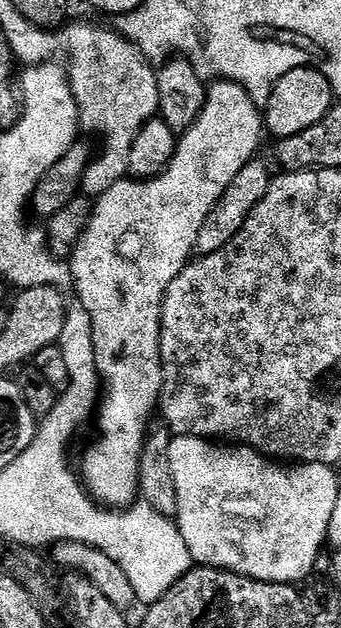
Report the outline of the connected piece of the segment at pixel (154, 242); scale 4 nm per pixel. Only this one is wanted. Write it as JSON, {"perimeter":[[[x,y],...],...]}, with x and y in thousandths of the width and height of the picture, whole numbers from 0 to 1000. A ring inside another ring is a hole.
{"perimeter":[[[630,129],[607,140],[604,162],[563,202],[545,212],[531,213],[522,221],[522,237],[510,242],[504,260],[484,269],[469,280],[446,282],[437,288],[399,288],[390,285],[361,285],[340,291],[340,298],[317,298],[305,311],[293,311],[276,320],[270,349],[223,393],[214,409],[202,411],[205,438],[211,455],[229,465],[223,473],[226,484],[240,487],[246,495],[270,508],[270,540],[276,541],[276,557],[282,559],[282,584],[287,586],[287,604],[293,608],[293,643],[282,653],[282,672],[287,670],[287,702],[264,709],[264,717],[240,728],[240,747],[235,758],[279,799],[296,801],[311,807],[370,807],[408,790],[405,782],[405,745],[411,744],[411,728],[422,718],[422,699],[446,682],[446,672],[469,651],[475,637],[475,572],[466,568],[469,559],[469,527],[475,525],[475,484],[487,475],[493,457],[504,457],[504,444],[540,432],[540,425],[557,420],[575,403],[575,374],[587,374],[587,361],[598,361],[598,349],[622,342],[622,330],[680,298],[680,285],[716,272],[716,266],[730,256],[748,255],[760,248],[757,229],[774,220],[774,180],[762,169],[704,139],[689,129]]]}

